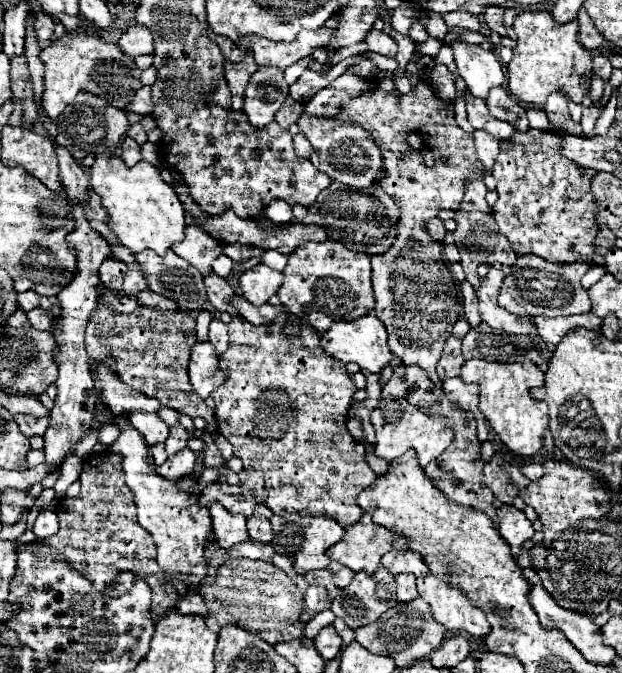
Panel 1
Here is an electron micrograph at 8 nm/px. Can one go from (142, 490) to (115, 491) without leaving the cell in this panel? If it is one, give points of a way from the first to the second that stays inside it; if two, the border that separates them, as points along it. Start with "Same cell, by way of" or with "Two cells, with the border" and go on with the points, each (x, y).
Two cells, with the border (111, 452), (122, 454), (125, 484), (126, 487), (129, 487), (130, 493), (133, 493), (134, 503), (137, 507), (138, 523), (140, 527), (146, 530)

